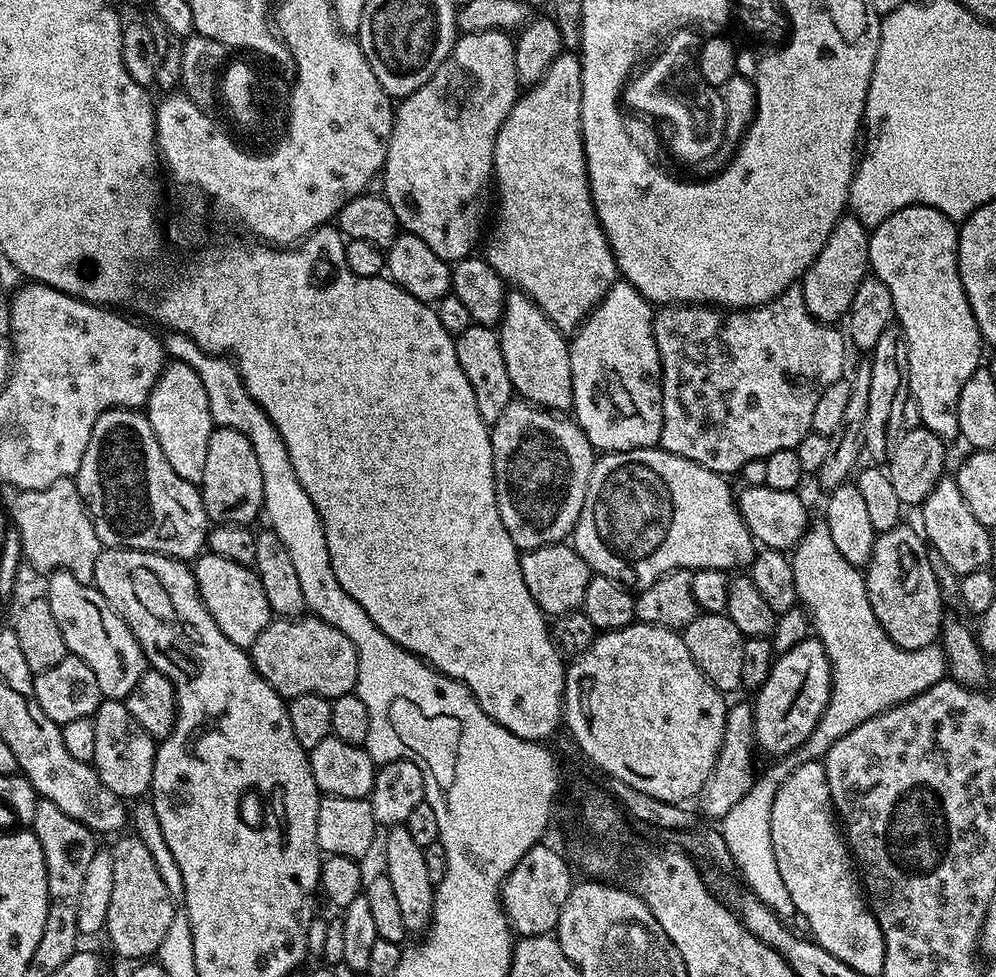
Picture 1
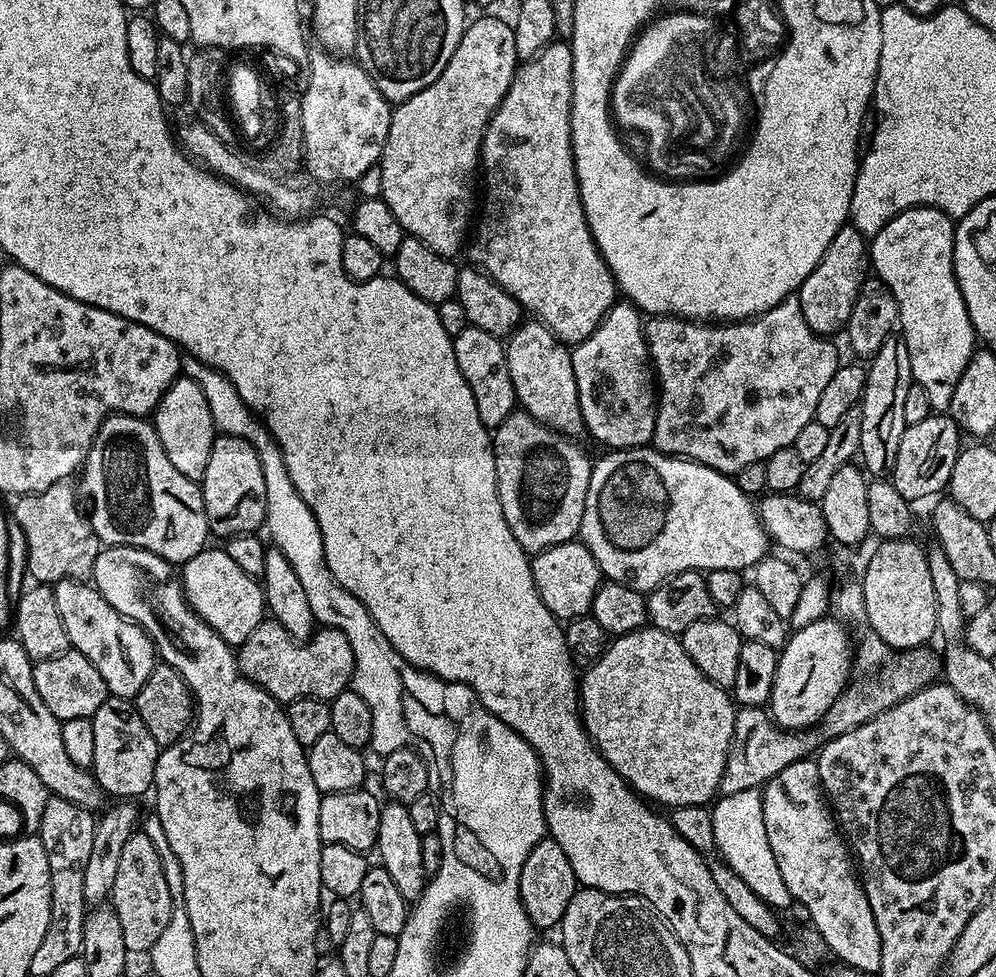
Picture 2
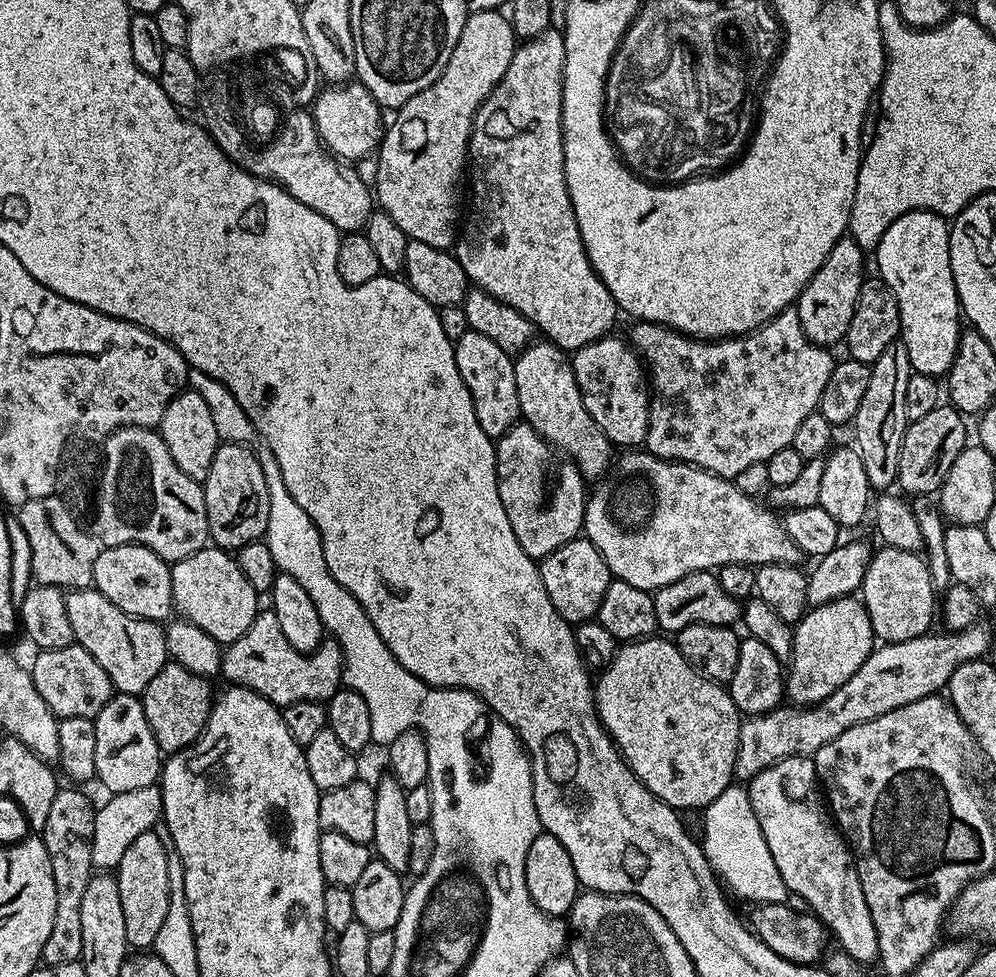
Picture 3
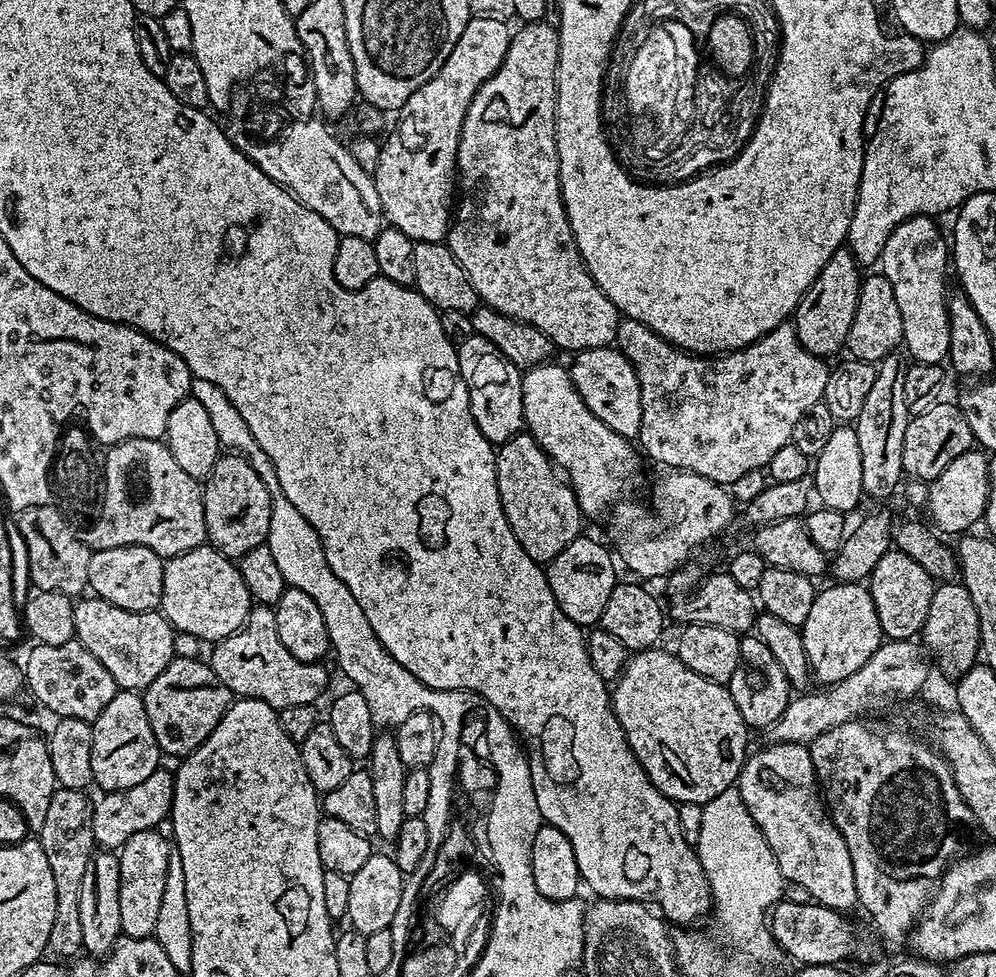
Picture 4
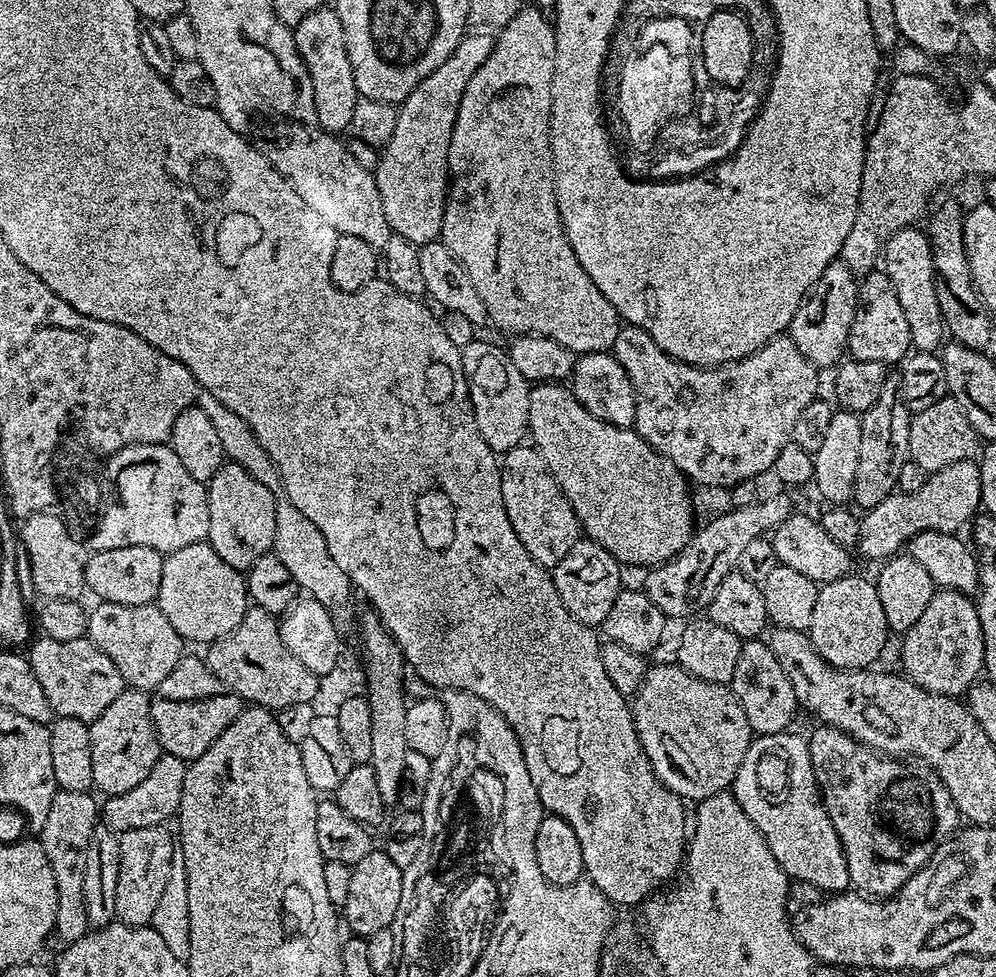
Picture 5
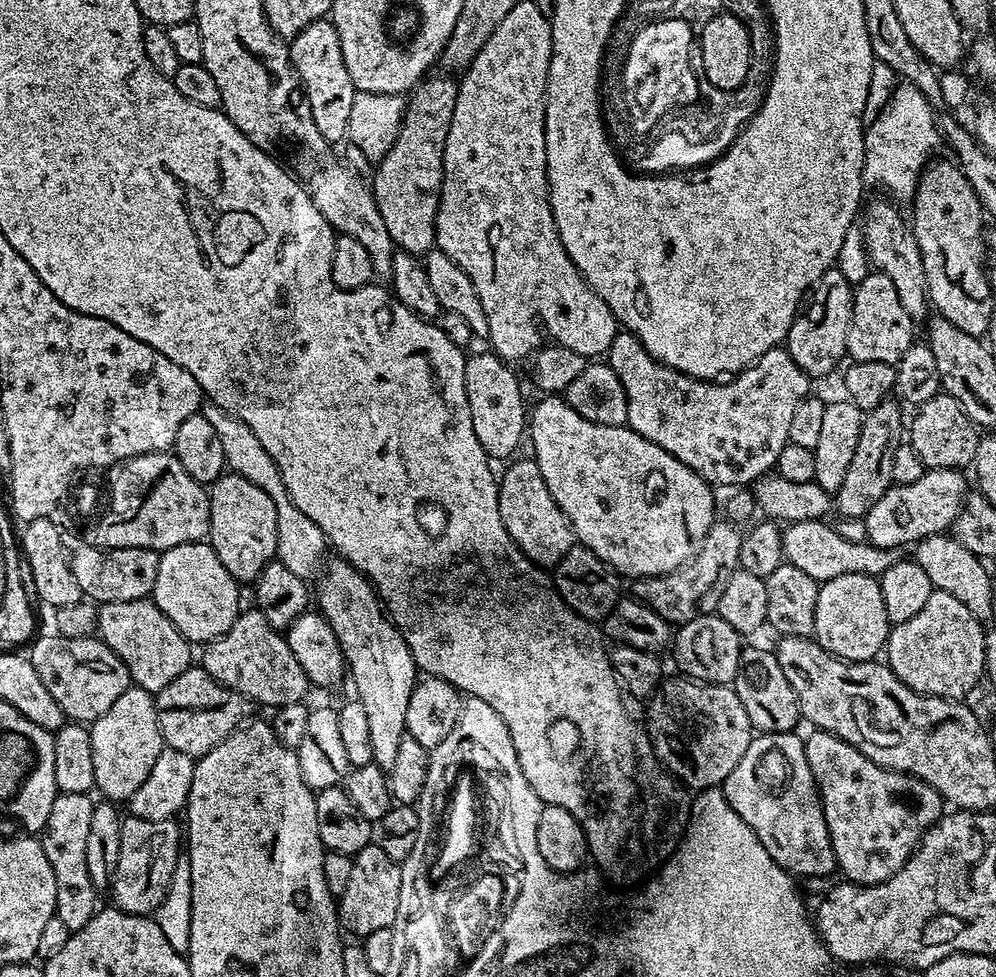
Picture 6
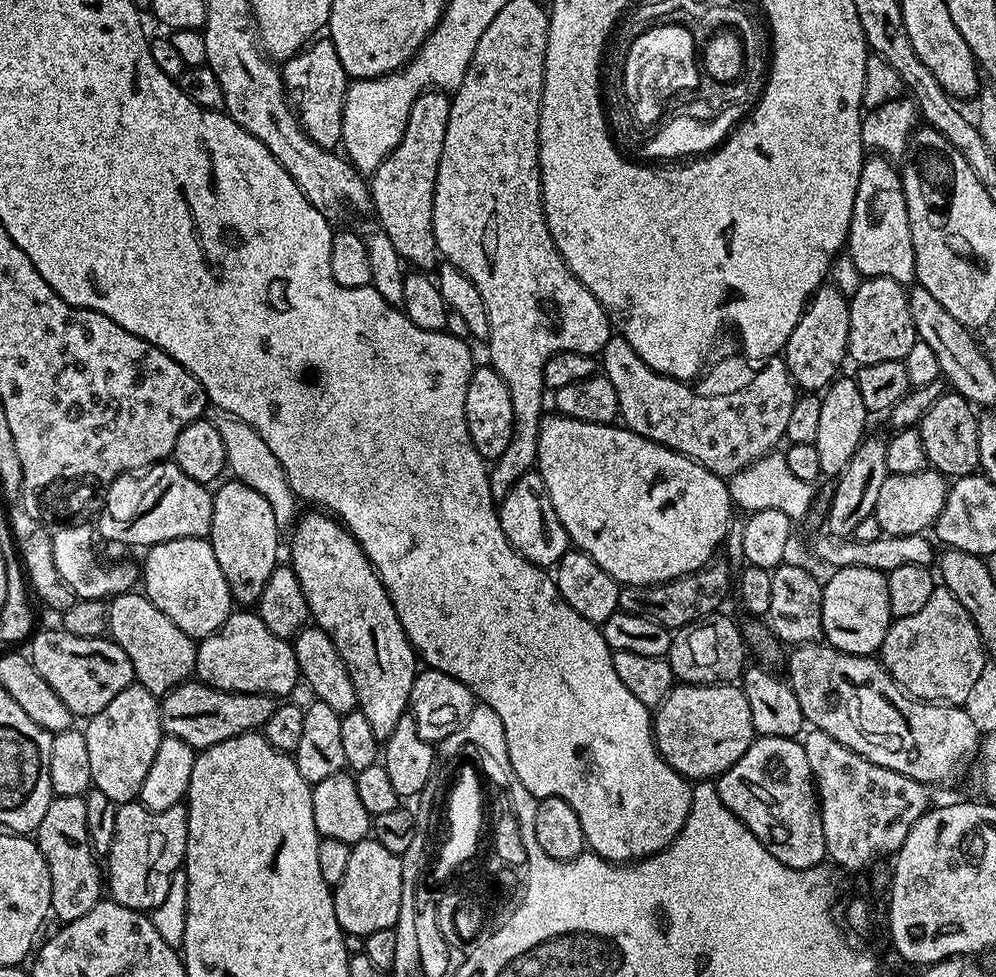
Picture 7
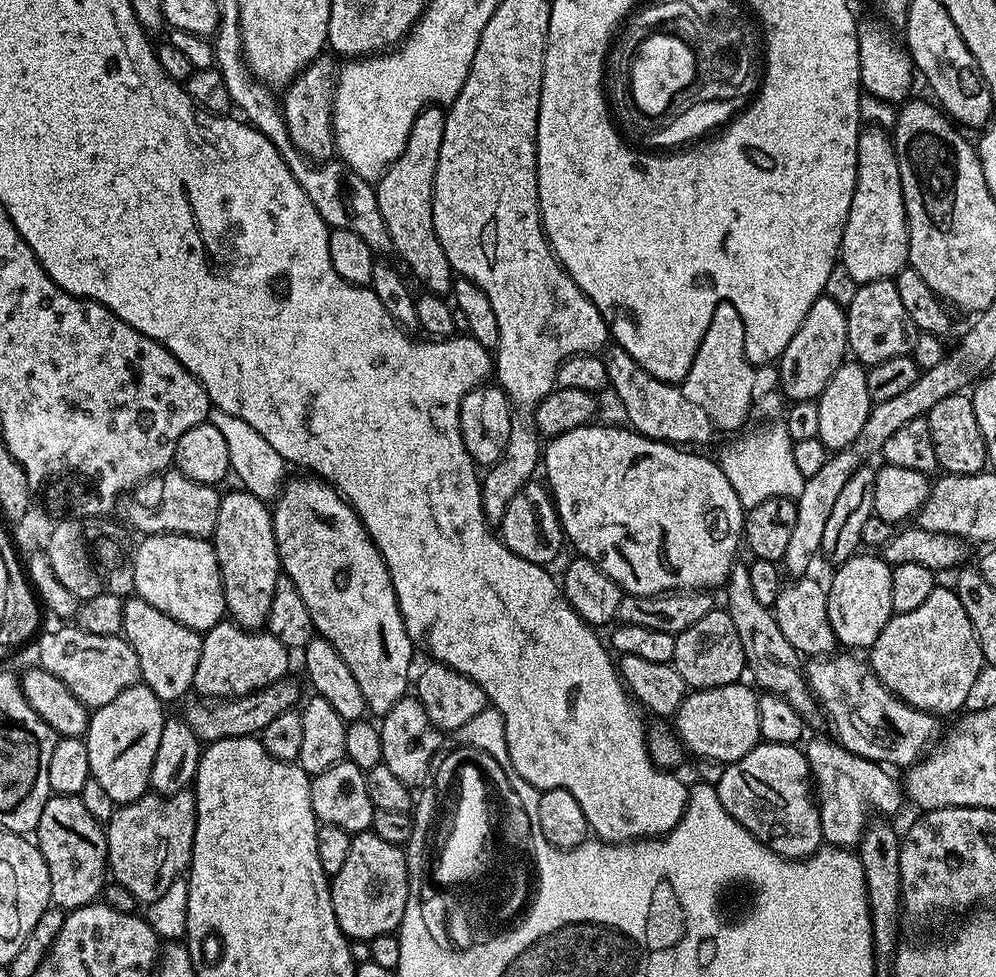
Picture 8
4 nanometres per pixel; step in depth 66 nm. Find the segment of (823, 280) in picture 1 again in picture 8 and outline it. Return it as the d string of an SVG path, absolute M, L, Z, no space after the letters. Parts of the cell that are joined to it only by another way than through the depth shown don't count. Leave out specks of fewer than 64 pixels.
M820 296L814 306L810 306L810 314L802 318L802 326L798 334L790 338L790 346L786 346L780 355L779 391L792 402L819 400L822 390L826 390L826 382L834 378L834 370L845 363L848 355L848 314L845 305L834 302L834 298L829 296Z

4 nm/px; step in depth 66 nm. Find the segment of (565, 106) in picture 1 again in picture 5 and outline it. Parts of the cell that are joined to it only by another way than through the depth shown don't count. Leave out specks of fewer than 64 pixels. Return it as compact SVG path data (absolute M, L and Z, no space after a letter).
M535 6L521 7L493 39L490 58L474 70L474 78L466 86L466 94L462 94L462 102L458 106L458 118L454 122L454 130L450 134L450 150L448 151L448 170L452 177L448 185L448 198L444 201L442 214L442 230L440 239L445 246L462 262L466 274L470 274L470 282L478 290L478 295L488 311L488 320L496 323L507 334L547 334L566 346L575 354L585 352L606 352L611 349L614 338L618 338L618 330L622 327L620 315L610 306L610 302L594 286L590 274L582 270L574 250L564 233L562 218L556 201L556 175L552 165L552 147L550 146L550 90L554 74L554 58L556 57L556 29L549 17L542 15Z

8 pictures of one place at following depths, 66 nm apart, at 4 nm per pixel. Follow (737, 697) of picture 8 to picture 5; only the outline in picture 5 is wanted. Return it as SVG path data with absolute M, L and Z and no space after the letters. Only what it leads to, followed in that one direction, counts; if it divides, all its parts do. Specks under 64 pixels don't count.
M669 662L669 664L660 664L657 668L656 665L649 667L647 674L644 675L642 686L637 690L630 707L632 710L632 721L636 723L636 733L642 742L642 750L646 754L646 758L650 762L654 774L658 774L660 781L665 784L671 792L678 794L680 799L685 802L699 802L710 798L714 794L731 789L732 781L735 780L738 774L738 766L742 766L742 758L746 758L746 750L754 739L752 728L746 722L746 714L742 710L738 698L732 693L731 687L699 680L698 677L689 674L685 668L681 668L679 664Z

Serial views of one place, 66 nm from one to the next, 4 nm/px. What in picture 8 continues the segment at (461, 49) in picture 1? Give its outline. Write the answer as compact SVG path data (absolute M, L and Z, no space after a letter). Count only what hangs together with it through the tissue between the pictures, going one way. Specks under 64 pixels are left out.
M429 106L420 112L414 120L405 149L394 163L387 168L380 179L375 181L378 210L382 210L382 222L390 234L392 252L400 255L400 260L412 271L412 276L420 284L425 284L432 294L451 293L454 273L438 242L434 230L432 213L432 191L434 174L438 166L438 150L442 150L442 130L444 129L445 109Z

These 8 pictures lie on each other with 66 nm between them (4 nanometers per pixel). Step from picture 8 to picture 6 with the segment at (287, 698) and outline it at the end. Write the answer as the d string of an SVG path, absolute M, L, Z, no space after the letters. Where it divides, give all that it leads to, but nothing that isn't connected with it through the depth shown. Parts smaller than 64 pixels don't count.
M189 666L170 686L155 693L158 726L165 745L193 758L205 756L253 715L253 701L210 676L203 666Z

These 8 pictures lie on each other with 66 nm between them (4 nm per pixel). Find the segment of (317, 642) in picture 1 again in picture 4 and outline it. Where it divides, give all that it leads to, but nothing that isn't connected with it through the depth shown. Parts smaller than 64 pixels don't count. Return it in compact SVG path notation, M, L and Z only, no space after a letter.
M256 606L248 613L248 621L225 640L211 645L210 663L214 674L226 682L233 697L245 700L261 700L277 710L286 706L316 704L328 684L328 672L323 663L302 662L282 646L278 638L276 609L272 606Z

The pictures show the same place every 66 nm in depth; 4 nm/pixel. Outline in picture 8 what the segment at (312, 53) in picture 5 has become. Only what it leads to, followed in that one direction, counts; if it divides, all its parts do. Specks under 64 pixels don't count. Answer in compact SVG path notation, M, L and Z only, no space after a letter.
M328 54L315 56L282 92L284 120L287 122L290 140L313 163L328 163L336 154L332 124L332 99L336 90L338 73L338 64L335 62L337 63Z

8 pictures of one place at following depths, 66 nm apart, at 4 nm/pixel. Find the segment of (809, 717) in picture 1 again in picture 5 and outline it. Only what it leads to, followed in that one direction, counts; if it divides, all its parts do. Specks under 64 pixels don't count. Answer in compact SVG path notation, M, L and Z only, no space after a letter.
M849 574L829 584L819 585L818 602L814 602L814 622L810 622L807 633L812 637L814 650L826 662L835 668L867 668L875 665L875 660L884 652L888 644L890 629L886 622L886 613L882 611L882 598L878 598L878 590L871 579Z

